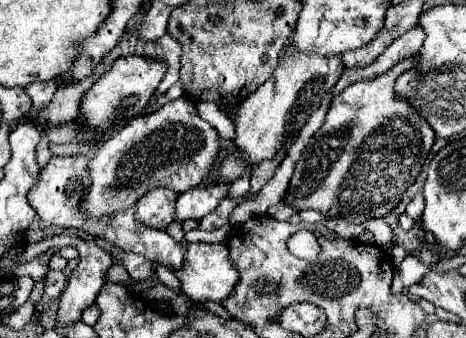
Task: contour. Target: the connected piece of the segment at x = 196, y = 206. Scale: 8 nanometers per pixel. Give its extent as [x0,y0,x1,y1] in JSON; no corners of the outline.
[174,185,226,223]

